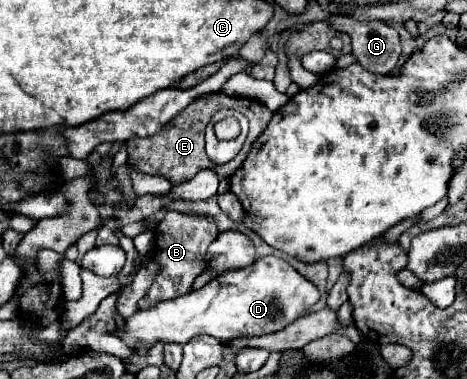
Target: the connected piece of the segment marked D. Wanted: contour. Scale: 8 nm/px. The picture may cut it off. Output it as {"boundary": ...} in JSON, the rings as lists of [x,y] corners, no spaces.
{"boundary":[[[261,257],[251,267],[211,279],[197,291],[189,291],[177,299],[159,301],[151,309],[133,313],[125,319],[123,327],[115,329],[115,335],[121,337],[131,351],[137,351],[139,347],[151,349],[159,341],[185,345],[203,333],[219,341],[231,341],[237,337],[279,331],[301,317],[317,301],[317,287],[309,285],[309,281],[305,281],[305,277],[301,277],[287,261],[281,261],[279,257]]]}

